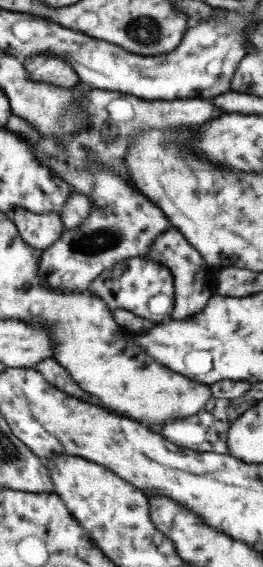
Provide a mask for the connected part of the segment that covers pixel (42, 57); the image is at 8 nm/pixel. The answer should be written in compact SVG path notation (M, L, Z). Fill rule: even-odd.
M44 51L23 58L21 62L30 81L42 81L59 87L73 87L78 82L75 72L60 55Z

